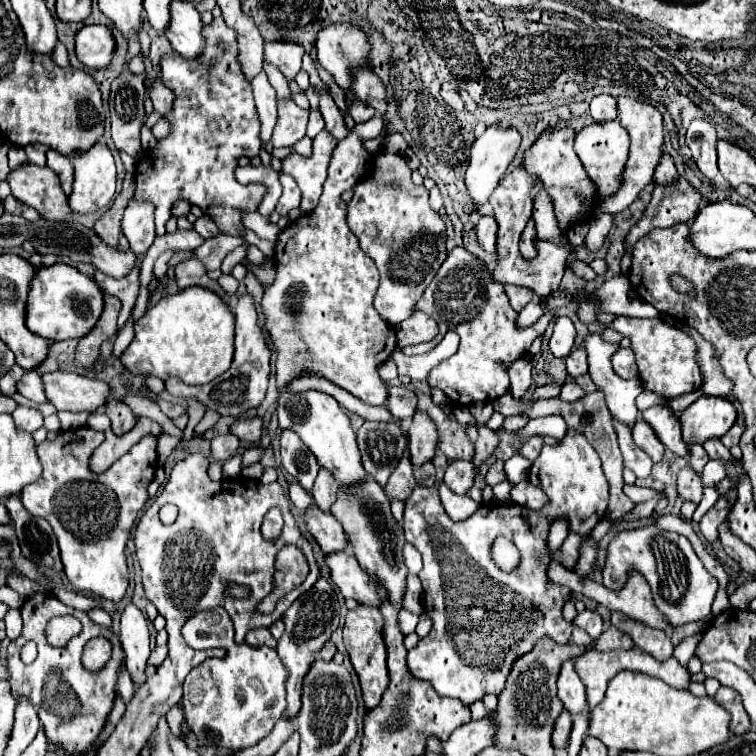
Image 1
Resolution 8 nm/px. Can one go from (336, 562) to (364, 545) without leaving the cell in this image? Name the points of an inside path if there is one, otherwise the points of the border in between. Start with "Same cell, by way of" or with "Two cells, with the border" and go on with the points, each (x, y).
Two cells, with the border (349, 545), (352, 546), (360, 567), (363, 567), (368, 572), (368, 575), (371, 575), (382, 587), (385, 587), (387, 600)

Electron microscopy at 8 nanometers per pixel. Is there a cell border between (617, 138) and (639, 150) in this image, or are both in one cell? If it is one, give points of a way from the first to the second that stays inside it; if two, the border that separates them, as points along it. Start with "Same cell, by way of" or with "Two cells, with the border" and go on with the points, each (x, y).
Two cells, with the border (598, 194), (610, 196), (620, 188), (623, 170), (628, 160), (629, 135), (619, 120)

